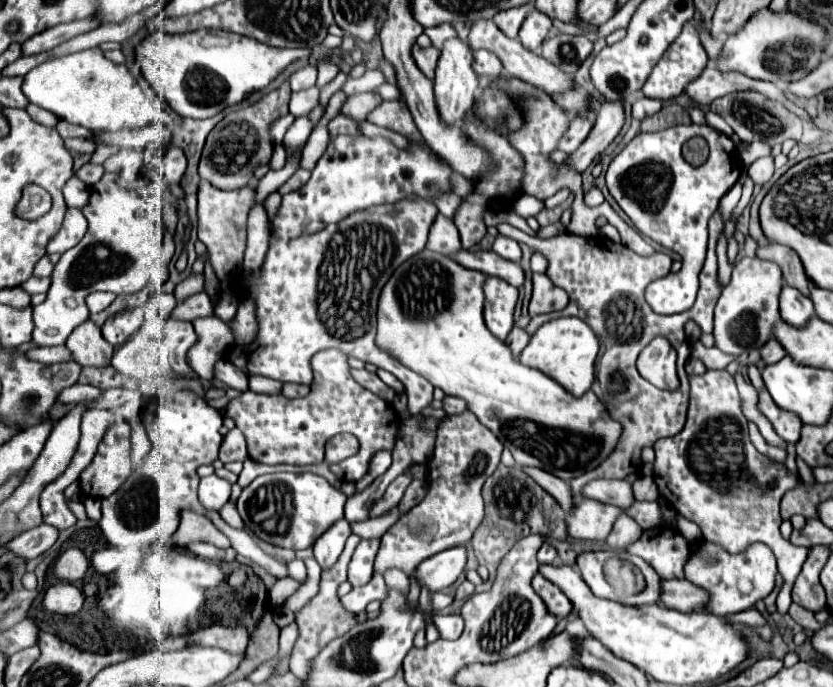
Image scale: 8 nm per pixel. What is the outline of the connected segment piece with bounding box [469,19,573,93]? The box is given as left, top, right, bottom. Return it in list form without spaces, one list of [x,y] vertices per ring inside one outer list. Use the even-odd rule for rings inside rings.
[[[477,19],[473,21],[471,25],[471,33],[469,33],[469,45],[473,45],[473,51],[475,49],[489,49],[493,51],[501,63],[503,63],[503,69],[507,75],[511,77],[517,77],[525,83],[531,83],[533,87],[545,91],[545,93],[555,93],[555,91],[561,91],[561,89],[567,89],[569,85],[573,85],[573,79],[565,73],[561,73],[555,65],[551,65],[549,61],[545,61],[543,57],[539,57],[535,51],[529,51],[521,45],[521,41],[517,39],[509,39],[497,25],[493,19]]]

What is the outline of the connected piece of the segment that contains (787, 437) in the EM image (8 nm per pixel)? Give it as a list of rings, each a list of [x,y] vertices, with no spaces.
[[[761,389],[761,391],[759,391],[759,409],[761,409],[763,415],[771,421],[775,433],[777,433],[783,441],[793,443],[793,445],[799,441],[799,431],[801,431],[801,427],[803,427],[801,419],[799,419],[797,415],[793,415],[793,413],[785,413],[783,409],[779,409],[779,407],[775,405],[775,401],[771,399],[771,395],[769,395],[767,389]]]

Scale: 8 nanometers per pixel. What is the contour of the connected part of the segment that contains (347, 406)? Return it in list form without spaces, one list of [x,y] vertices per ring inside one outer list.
[[[325,349],[313,355],[313,383],[307,397],[287,399],[283,395],[259,395],[245,391],[231,399],[223,409],[223,415],[235,419],[237,429],[243,431],[249,457],[267,465],[291,463],[291,465],[313,465],[323,463],[325,443],[337,433],[353,433],[359,439],[359,451],[343,459],[329,469],[347,483],[357,483],[371,465],[371,459],[379,451],[393,451],[401,427],[401,417],[391,403],[383,401],[371,391],[365,391],[353,377],[349,357],[339,349]]]

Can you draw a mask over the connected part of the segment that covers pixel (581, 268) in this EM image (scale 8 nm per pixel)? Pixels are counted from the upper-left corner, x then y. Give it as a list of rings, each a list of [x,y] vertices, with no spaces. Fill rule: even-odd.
[[[719,209],[709,219],[709,249],[707,259],[701,269],[700,288],[694,306],[679,315],[657,315],[649,309],[647,301],[643,299],[645,287],[670,273],[672,259],[669,255],[655,253],[651,257],[641,257],[627,249],[621,243],[613,243],[605,237],[579,237],[573,233],[561,233],[551,239],[539,239],[529,237],[523,231],[501,223],[497,225],[499,233],[505,237],[511,237],[515,241],[523,241],[529,245],[535,253],[541,253],[547,261],[547,277],[567,291],[569,305],[555,313],[537,315],[531,319],[531,323],[525,327],[529,335],[533,335],[543,323],[557,319],[557,317],[579,317],[583,319],[591,329],[595,329],[595,335],[599,337],[601,347],[605,347],[605,353],[601,353],[597,367],[595,367],[595,383],[593,391],[599,393],[601,401],[609,407],[609,413],[617,417],[617,421],[623,423],[623,435],[617,445],[617,449],[611,453],[611,457],[597,469],[599,477],[589,477],[589,473],[583,473],[581,477],[571,479],[571,493],[573,499],[581,497],[583,487],[589,481],[595,479],[625,479],[629,473],[637,473],[641,469],[641,449],[655,445],[661,437],[673,437],[681,433],[685,425],[687,405],[689,405],[689,381],[685,373],[685,361],[691,353],[691,345],[685,337],[685,323],[694,320],[701,328],[702,333],[712,333],[713,317],[716,302],[721,294],[722,287],[717,283],[717,255],[715,247],[723,231],[723,217]],[[665,335],[673,349],[677,349],[677,373],[679,373],[679,389],[675,391],[663,391],[645,381],[639,371],[635,369],[635,361],[639,351],[655,337]]]

